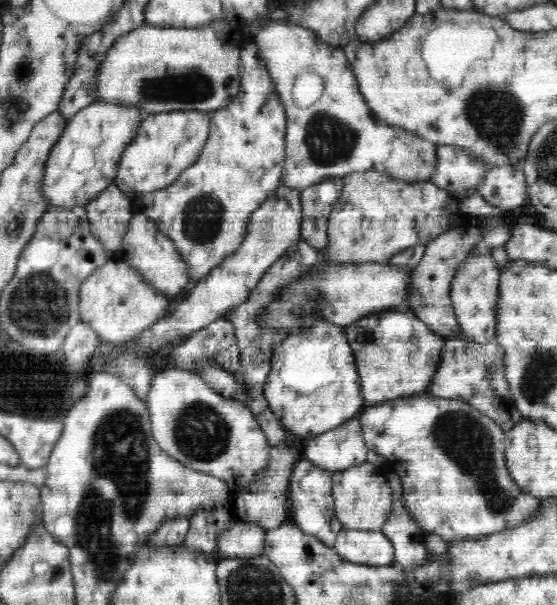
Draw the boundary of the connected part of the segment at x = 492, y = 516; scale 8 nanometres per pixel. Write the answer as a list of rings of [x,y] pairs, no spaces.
[[[430,394],[400,397],[392,401],[384,401],[378,405],[366,406],[358,416],[358,420],[361,426],[364,444],[370,450],[382,454],[387,462],[392,464],[391,471],[394,474],[398,474],[401,478],[403,497],[406,501],[408,512],[411,514],[413,520],[417,522],[419,527],[428,534],[437,535],[448,543],[478,539],[498,532],[499,530],[518,526],[520,523],[527,521],[537,513],[540,498],[522,491],[522,489],[516,485],[516,481],[512,479],[512,475],[510,475],[510,471],[508,471],[508,467],[506,467],[506,432],[504,432],[504,429],[496,424],[490,417],[482,414],[480,410],[476,410],[476,408],[463,400],[434,397]]]

